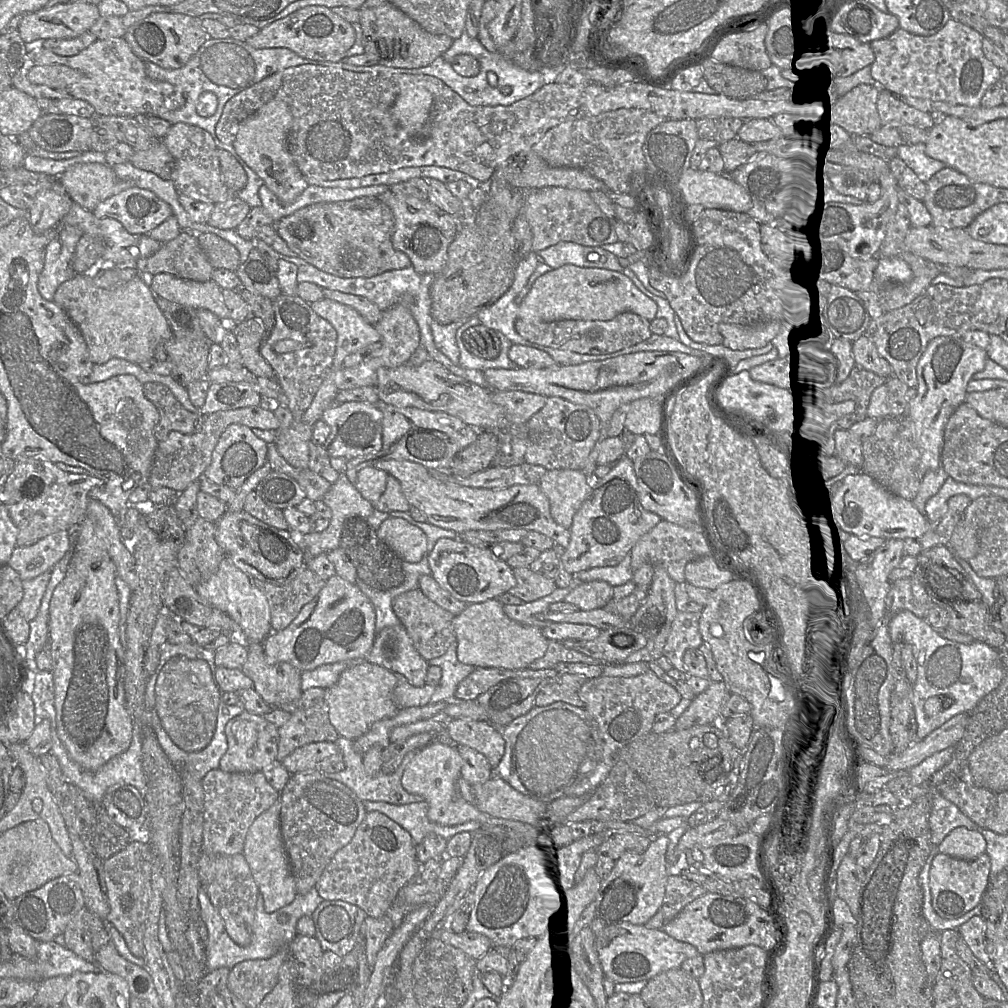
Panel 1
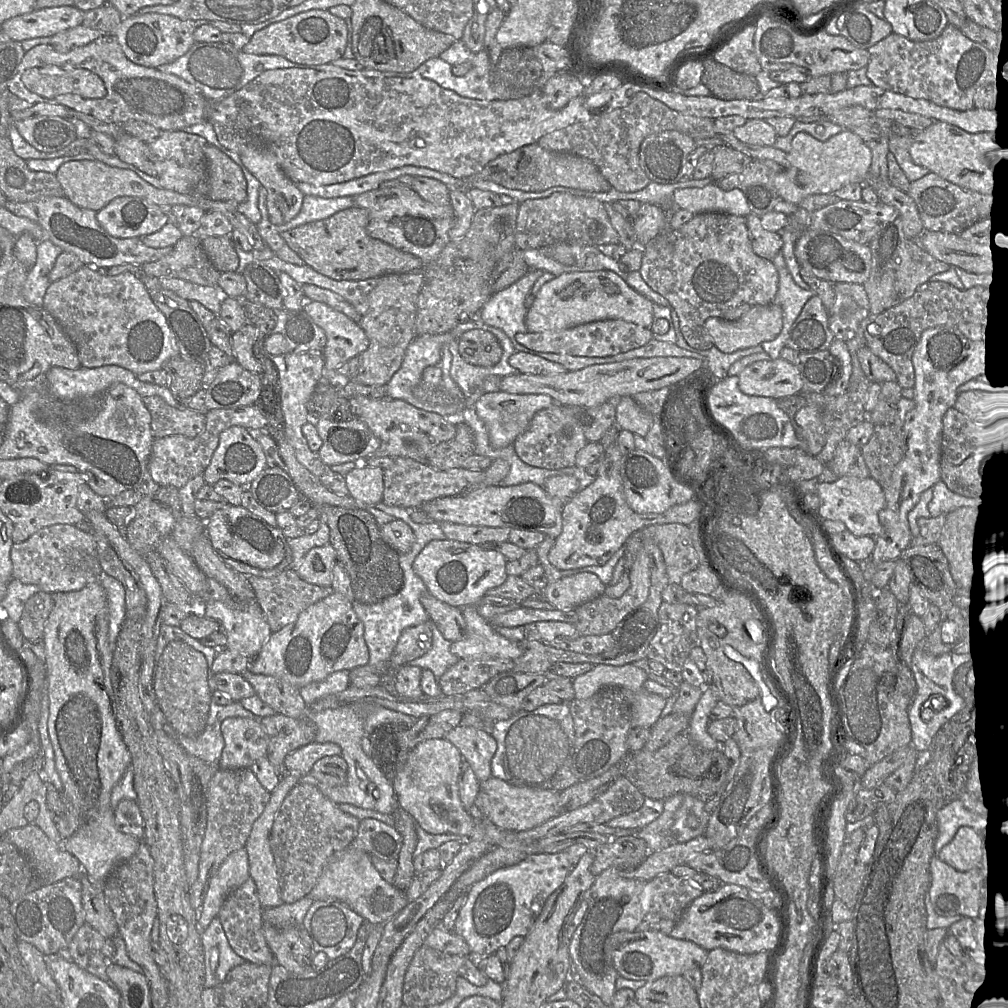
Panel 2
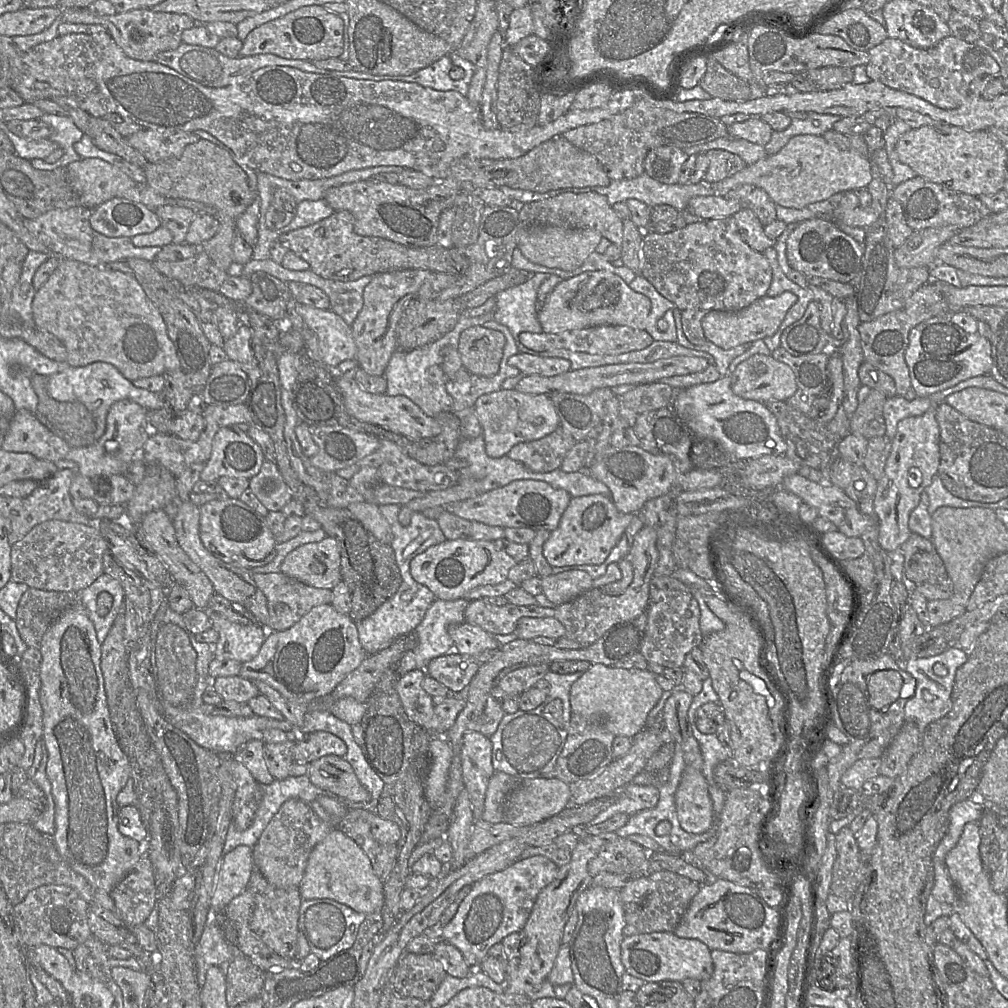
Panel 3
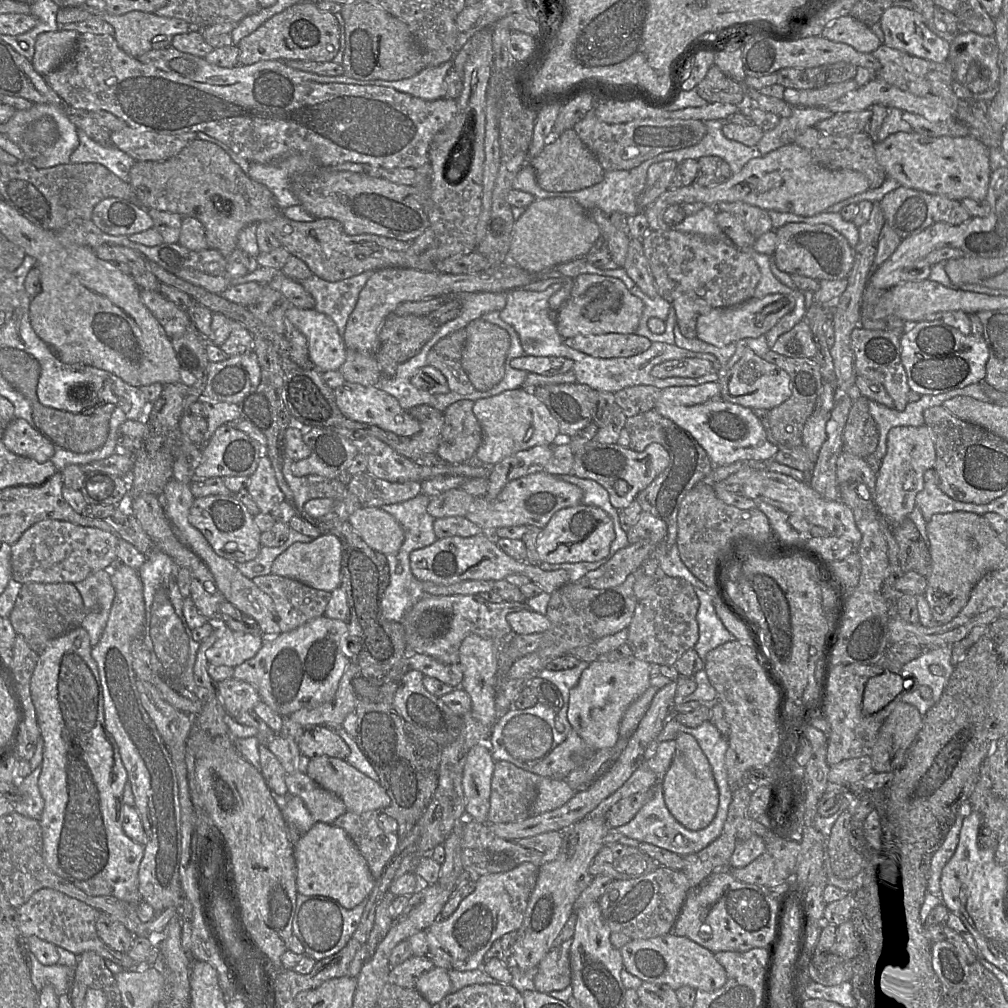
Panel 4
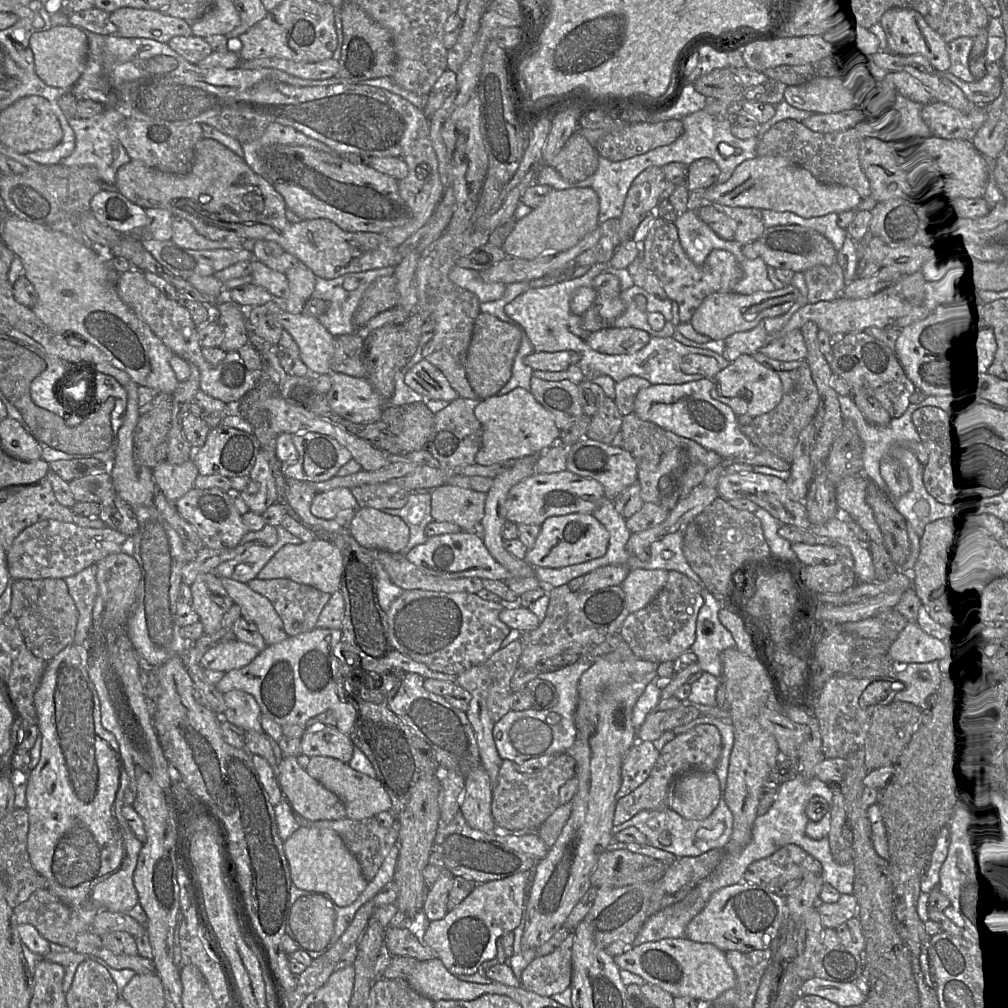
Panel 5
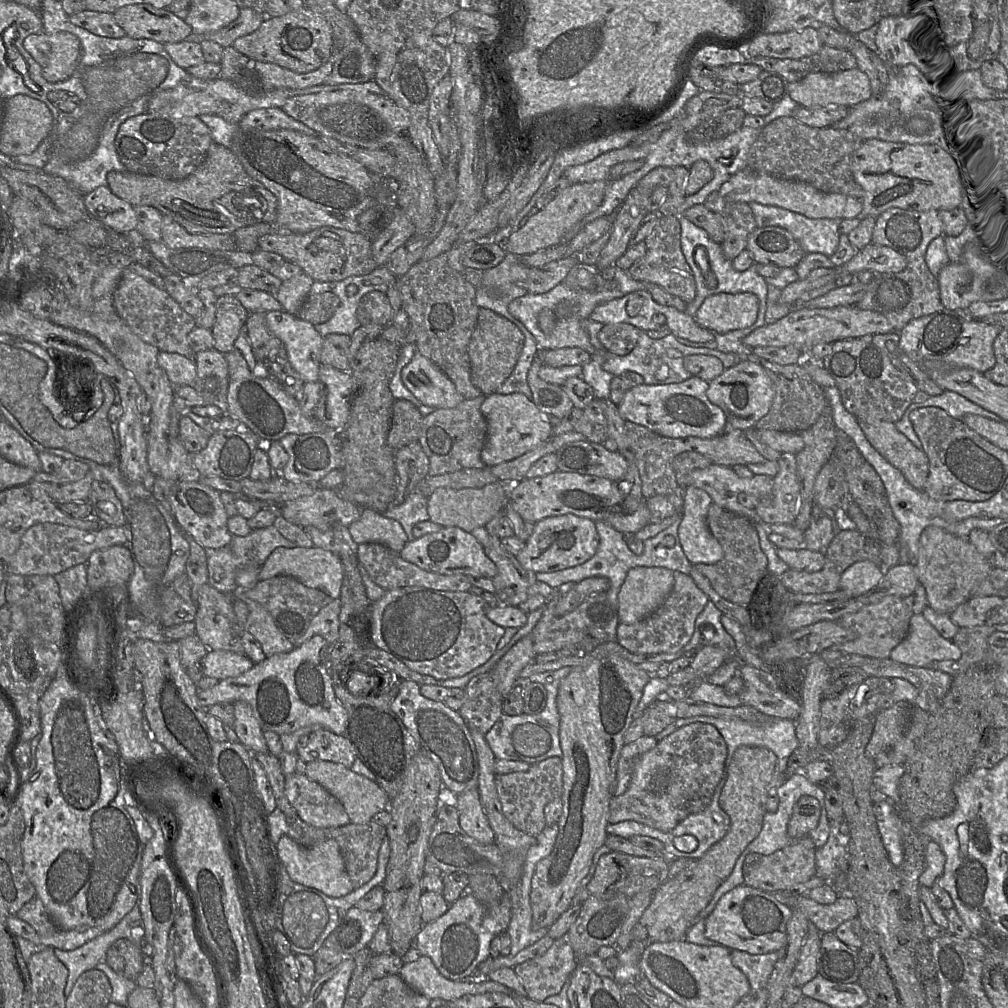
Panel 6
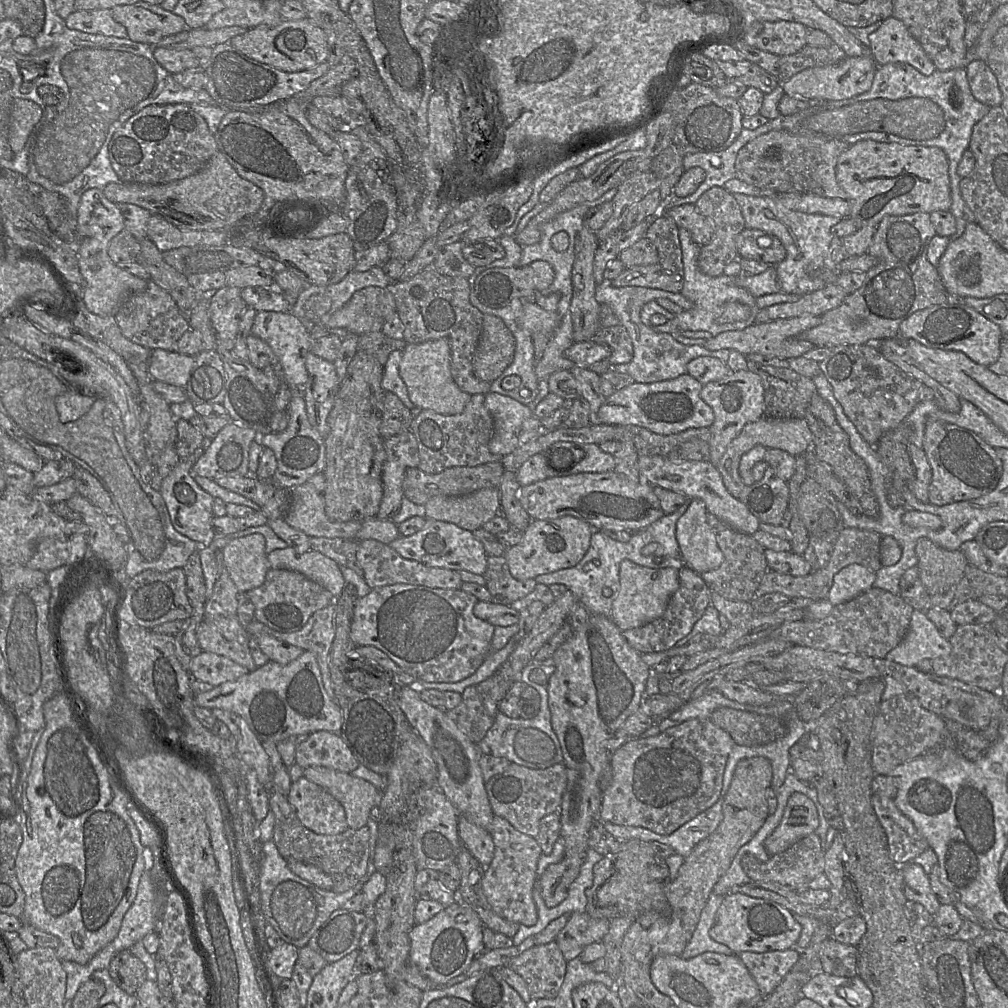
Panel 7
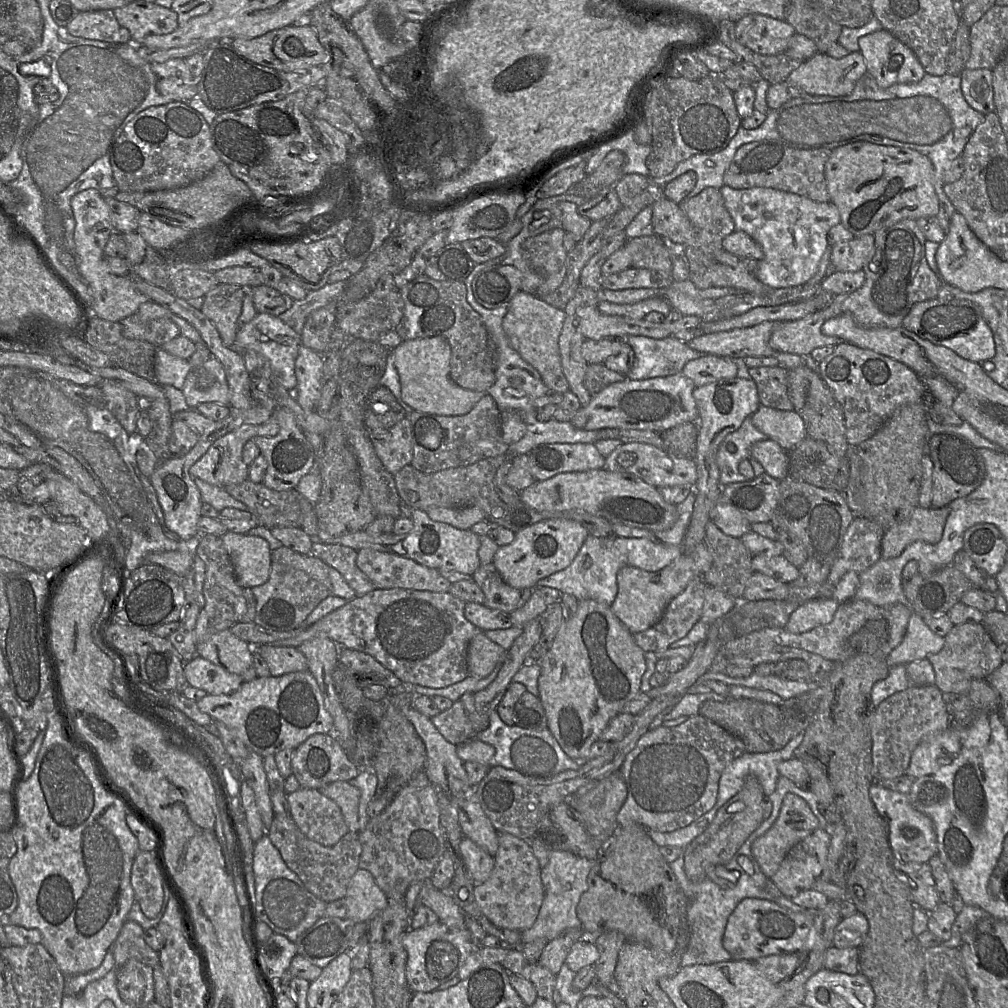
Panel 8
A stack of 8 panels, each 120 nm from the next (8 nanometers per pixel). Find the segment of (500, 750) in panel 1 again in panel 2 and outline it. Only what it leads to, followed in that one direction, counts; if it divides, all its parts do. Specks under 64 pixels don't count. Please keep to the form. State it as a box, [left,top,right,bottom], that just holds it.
[445,725,497,783]

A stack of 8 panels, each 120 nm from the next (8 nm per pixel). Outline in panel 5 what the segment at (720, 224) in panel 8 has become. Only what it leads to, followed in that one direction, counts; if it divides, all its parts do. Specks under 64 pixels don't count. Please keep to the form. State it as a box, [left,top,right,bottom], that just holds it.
[712,202,766,246]

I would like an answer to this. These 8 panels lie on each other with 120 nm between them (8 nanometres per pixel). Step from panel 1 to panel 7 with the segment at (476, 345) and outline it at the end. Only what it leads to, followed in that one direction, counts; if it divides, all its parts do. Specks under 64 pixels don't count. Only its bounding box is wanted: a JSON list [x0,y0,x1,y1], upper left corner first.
[472,314,516,383]

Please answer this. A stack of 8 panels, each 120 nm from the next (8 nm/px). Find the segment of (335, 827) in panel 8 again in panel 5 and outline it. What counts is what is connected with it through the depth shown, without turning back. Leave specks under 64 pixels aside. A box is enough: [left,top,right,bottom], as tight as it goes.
[278,757,347,821]

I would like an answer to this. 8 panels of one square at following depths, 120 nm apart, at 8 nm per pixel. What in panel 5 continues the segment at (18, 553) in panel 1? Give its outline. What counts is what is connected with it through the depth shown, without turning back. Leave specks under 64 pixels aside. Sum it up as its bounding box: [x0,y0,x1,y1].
[7,520,128,580]

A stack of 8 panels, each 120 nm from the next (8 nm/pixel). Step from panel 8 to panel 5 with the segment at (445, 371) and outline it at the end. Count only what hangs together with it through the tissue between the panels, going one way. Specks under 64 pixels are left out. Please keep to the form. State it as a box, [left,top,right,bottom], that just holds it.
[404,359,459,402]

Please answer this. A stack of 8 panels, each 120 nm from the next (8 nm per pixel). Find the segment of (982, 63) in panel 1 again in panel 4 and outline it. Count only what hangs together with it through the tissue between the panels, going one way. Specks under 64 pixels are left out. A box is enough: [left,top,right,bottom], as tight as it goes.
[871,44,954,96]

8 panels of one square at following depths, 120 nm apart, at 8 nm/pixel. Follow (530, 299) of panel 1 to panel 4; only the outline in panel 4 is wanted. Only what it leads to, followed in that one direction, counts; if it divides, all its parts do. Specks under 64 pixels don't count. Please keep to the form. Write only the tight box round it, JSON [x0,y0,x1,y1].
[555,273,644,339]

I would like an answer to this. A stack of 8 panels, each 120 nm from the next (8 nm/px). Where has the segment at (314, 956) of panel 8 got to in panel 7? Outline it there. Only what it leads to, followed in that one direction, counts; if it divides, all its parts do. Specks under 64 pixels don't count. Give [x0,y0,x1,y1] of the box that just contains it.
[307,909,370,963]

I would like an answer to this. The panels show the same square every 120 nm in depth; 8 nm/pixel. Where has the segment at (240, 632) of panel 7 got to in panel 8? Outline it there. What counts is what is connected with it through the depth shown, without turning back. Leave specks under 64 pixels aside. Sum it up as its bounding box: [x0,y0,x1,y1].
[197,629,258,682]

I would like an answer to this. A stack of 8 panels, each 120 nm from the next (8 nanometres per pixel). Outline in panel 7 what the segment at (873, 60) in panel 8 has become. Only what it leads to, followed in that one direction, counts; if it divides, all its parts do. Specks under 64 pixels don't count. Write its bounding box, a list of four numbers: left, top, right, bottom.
[868,17,936,76]

